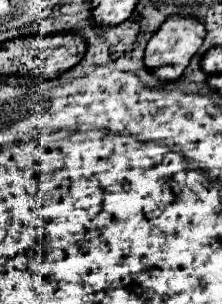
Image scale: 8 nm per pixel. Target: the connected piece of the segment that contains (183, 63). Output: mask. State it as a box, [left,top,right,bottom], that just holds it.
[146,16,206,80]

